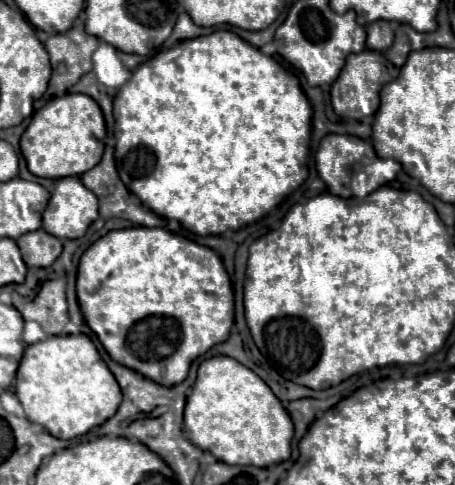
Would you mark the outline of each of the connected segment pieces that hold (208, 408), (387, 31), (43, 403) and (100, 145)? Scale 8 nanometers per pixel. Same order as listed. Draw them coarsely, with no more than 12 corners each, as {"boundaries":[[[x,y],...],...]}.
{"boundaries":[[[204,360],[184,434],[220,462],[290,458],[294,426],[262,378]],[[386,20],[366,26],[366,46],[384,52],[394,42]],[[84,336],[26,348],[26,418],[70,440],[114,416],[120,386]],[[46,102],[20,138],[34,176],[80,176],[104,152],[100,106]]]}

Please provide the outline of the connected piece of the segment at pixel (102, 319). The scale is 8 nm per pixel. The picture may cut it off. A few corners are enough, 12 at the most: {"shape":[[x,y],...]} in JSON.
{"shape":[[112,230],[76,294],[110,358],[156,384],[228,338],[220,256]]}

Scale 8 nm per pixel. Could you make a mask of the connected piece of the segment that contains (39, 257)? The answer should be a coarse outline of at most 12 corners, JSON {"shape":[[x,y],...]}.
{"shape":[[42,228],[16,240],[30,268],[50,266],[62,242]]}

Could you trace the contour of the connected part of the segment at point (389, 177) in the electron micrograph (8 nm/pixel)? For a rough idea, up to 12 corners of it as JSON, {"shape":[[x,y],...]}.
{"shape":[[328,134],[316,168],[332,194],[364,198],[402,166],[368,140]]}

